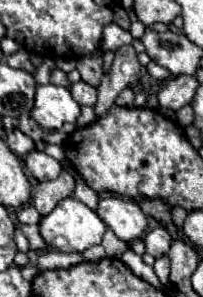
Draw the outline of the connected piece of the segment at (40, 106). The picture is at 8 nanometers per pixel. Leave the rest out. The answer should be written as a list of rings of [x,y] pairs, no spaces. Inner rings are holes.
[[[55,84],[37,86],[37,96],[31,116],[45,130],[59,130],[65,122],[77,120],[79,104],[71,98],[71,92],[63,86]]]

